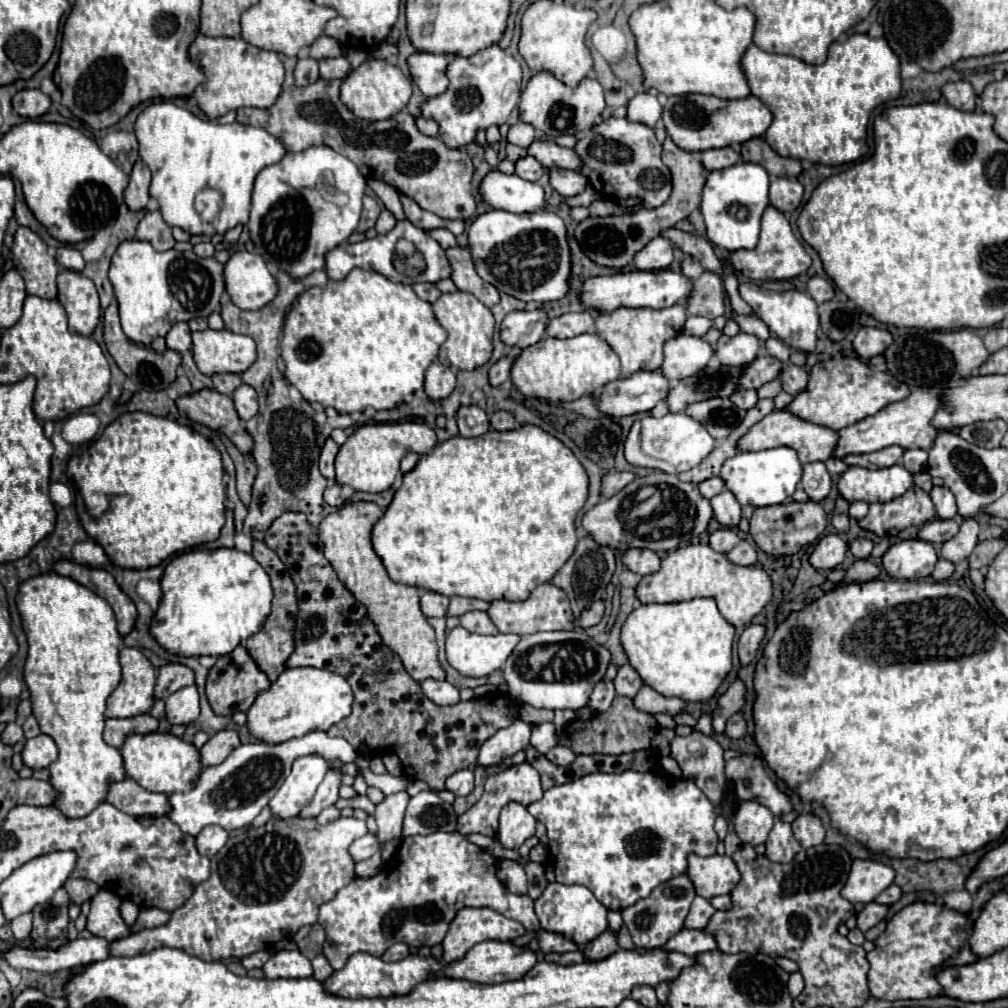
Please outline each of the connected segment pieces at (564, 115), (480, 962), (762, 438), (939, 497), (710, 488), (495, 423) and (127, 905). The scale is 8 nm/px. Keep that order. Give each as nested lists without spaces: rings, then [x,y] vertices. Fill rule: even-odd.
[[[542,71],[536,73],[528,85],[522,91],[520,97],[520,119],[528,125],[532,125],[536,131],[544,135],[576,135],[578,131],[590,129],[594,125],[594,119],[604,111],[604,89],[596,79],[584,77],[574,89],[566,87],[562,81],[558,81],[552,73]]]
[[[484,941],[484,943],[474,945],[466,953],[466,957],[462,957],[454,963],[448,963],[446,973],[438,973],[438,977],[452,977],[452,979],[466,979],[466,981],[472,981],[472,983],[494,985],[494,983],[520,979],[534,965],[536,965],[536,953],[532,953],[524,947],[516,947],[510,941],[506,941],[506,943],[502,943],[502,941]]]
[[[774,409],[770,415],[766,415],[762,421],[758,421],[758,425],[754,425],[754,429],[748,429],[746,437],[742,437],[742,441],[738,441],[738,451],[762,451],[762,449],[772,449],[772,447],[784,445],[784,447],[792,447],[798,453],[800,463],[812,463],[812,461],[826,461],[828,457],[832,457],[836,443],[838,443],[836,431],[808,423],[786,411]]]
[[[934,487],[930,491],[930,497],[934,501],[936,513],[940,519],[952,519],[956,517],[956,497],[946,487]]]
[[[712,477],[712,479],[702,481],[698,487],[700,487],[700,493],[702,493],[706,499],[712,499],[714,495],[718,495],[718,493],[724,489],[724,481],[722,481],[720,477]]]
[[[496,411],[496,413],[490,417],[490,425],[492,425],[492,429],[496,429],[496,431],[510,431],[510,429],[516,429],[516,427],[518,427],[516,419],[514,419],[512,413],[508,413],[508,411]]]
[[[122,901],[122,907],[120,907],[120,913],[122,913],[122,919],[128,923],[128,925],[134,925],[138,913],[140,913],[140,907],[132,901]]]

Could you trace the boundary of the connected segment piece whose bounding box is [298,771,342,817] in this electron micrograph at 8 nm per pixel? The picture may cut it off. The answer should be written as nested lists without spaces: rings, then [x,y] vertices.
[[[330,771],[324,781],[320,783],[320,787],[316,789],[310,805],[306,805],[306,809],[302,809],[302,813],[298,813],[300,817],[316,817],[322,809],[330,807],[336,803],[338,799],[338,789],[340,789],[340,773],[338,771]]]

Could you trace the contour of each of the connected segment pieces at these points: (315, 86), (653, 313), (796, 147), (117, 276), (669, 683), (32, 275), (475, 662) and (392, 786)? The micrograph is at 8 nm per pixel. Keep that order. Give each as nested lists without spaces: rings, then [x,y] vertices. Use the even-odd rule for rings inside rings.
[[[318,79],[312,85],[280,93],[278,101],[268,109],[238,109],[238,121],[266,129],[282,141],[286,151],[304,151],[314,145],[328,145],[336,153],[348,157],[364,177],[392,185],[396,191],[414,199],[422,209],[444,219],[468,219],[476,209],[470,185],[474,167],[468,153],[446,147],[438,137],[422,135],[414,117],[406,111],[376,123],[356,119],[340,101],[340,85],[342,79]]]
[[[682,303],[666,307],[666,309],[620,307],[608,315],[596,315],[596,331],[612,347],[612,351],[620,357],[622,377],[630,377],[636,371],[660,369],[660,365],[664,361],[662,347],[668,339],[682,333],[686,317],[688,317],[686,305],[682,305]]]
[[[850,35],[846,41],[834,41],[828,49],[828,59],[822,65],[808,65],[802,59],[778,53],[766,53],[756,45],[750,45],[742,55],[742,71],[748,81],[750,93],[758,97],[772,113],[774,121],[766,129],[764,139],[780,157],[808,159],[822,165],[844,165],[860,159],[866,147],[866,125],[868,115],[882,101],[896,99],[902,89],[900,81],[900,61],[888,47],[886,39],[872,39],[868,35]]]
[[[130,239],[122,241],[112,257],[110,265],[110,283],[114,287],[114,295],[120,309],[120,321],[122,331],[126,337],[140,345],[150,345],[152,339],[164,337],[170,327],[178,321],[190,321],[194,317],[208,317],[212,311],[220,309],[220,297],[224,293],[224,265],[220,265],[214,257],[200,259],[192,251],[180,253],[176,249],[168,251],[156,251],[148,241]]]
[[[696,597],[680,603],[648,603],[636,607],[622,625],[620,643],[642,683],[666,697],[708,701],[732,669],[734,627],[720,615],[716,601]]]
[[[18,227],[14,233],[12,261],[22,279],[26,281],[26,293],[44,299],[56,299],[56,275],[58,263],[48,255],[46,243],[28,227]]]
[[[456,627],[446,637],[446,659],[464,677],[486,677],[502,669],[514,651],[518,635],[476,635],[464,627]]]
[[[360,769],[360,775],[364,777],[364,781],[366,781],[370,787],[380,789],[384,795],[398,793],[398,791],[406,791],[406,787],[408,787],[408,779],[404,779],[404,777],[394,777],[394,775],[390,775],[390,773],[388,773],[388,777],[382,777],[382,775],[372,773],[370,769]]]

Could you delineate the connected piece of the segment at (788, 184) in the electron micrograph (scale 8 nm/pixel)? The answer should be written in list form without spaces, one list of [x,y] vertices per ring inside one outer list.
[[[778,177],[770,183],[770,205],[782,213],[792,213],[804,195],[800,181],[790,177]]]

